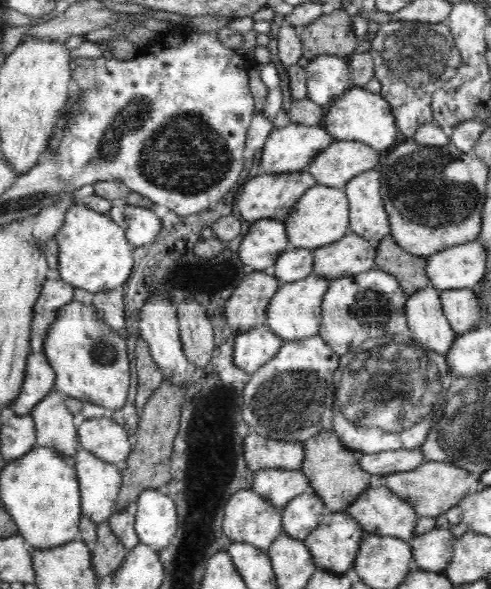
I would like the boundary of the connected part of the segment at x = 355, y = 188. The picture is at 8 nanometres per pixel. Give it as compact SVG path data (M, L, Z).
M378 169L356 175L342 188L349 201L349 229L376 244L391 230L390 222L381 198Z

